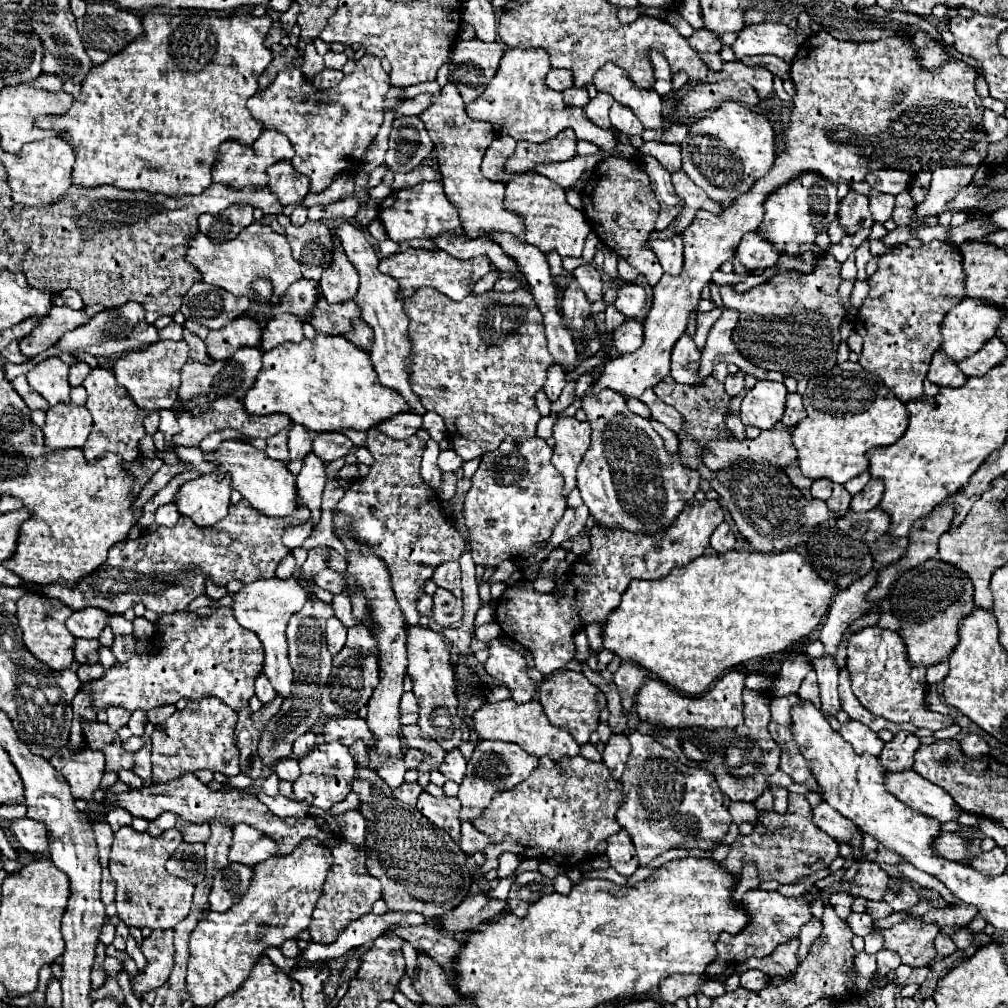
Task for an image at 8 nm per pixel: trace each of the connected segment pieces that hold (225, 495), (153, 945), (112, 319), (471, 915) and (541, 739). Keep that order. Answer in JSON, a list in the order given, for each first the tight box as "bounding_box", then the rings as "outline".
[{"bounding_box":[177,472,231,526],"outline":[[[209,472],[209,474],[199,476],[197,480],[185,482],[185,484],[179,488],[177,508],[179,508],[181,516],[191,518],[197,526],[213,526],[215,522],[219,522],[221,518],[227,516],[229,494],[231,494],[231,476],[225,474],[225,476],[221,478],[217,472]]]},{"bounding_box":[131,930,175,994],"outline":[[[153,930],[153,934],[143,940],[141,950],[147,958],[147,968],[131,982],[135,994],[145,994],[147,990],[159,988],[169,978],[175,962],[173,930]]]},{"bounding_box":[55,302,159,356],"outline":[[[125,302],[119,308],[105,308],[91,316],[85,326],[77,326],[73,332],[65,332],[61,340],[55,344],[59,352],[69,354],[83,354],[89,352],[93,356],[113,356],[113,354],[127,354],[133,350],[145,350],[143,346],[151,346],[159,342],[159,330],[145,320],[145,308],[139,302]]]},{"bounding_box":[445,892,507,932],"outline":[[[483,892],[469,894],[457,908],[453,908],[445,916],[445,926],[453,932],[463,932],[463,930],[477,930],[479,924],[499,916],[507,908],[505,900],[489,898]]]},{"bounding_box":[473,700,579,760],"outline":[[[515,700],[503,702],[485,702],[481,708],[473,712],[475,732],[481,740],[501,740],[501,742],[515,742],[523,746],[525,752],[541,758],[549,756],[551,760],[561,760],[561,756],[575,756],[579,754],[579,744],[567,730],[555,728],[549,718],[545,716],[541,704],[537,700],[517,704]]]}]

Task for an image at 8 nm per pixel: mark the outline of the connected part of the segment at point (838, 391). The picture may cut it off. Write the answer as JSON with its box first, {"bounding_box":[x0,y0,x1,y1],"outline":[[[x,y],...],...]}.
{"bounding_box":[789,362,909,484],"outline":[[[853,362],[835,364],[827,374],[811,378],[803,400],[807,418],[791,426],[789,432],[799,454],[799,468],[811,480],[829,478],[835,484],[845,484],[859,476],[869,466],[865,452],[895,444],[909,422],[905,404],[891,390],[885,390],[885,384],[875,374],[861,370]]]}

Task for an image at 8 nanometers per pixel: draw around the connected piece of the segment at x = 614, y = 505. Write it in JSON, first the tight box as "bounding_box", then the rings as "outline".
{"bounding_box":[577,382,701,534],"outline":[[[595,382],[589,386],[585,396],[581,398],[581,408],[587,414],[587,422],[591,424],[591,446],[583,456],[577,468],[577,488],[581,490],[583,504],[589,508],[599,526],[629,530],[633,534],[651,534],[651,528],[667,530],[673,526],[677,516],[683,512],[685,504],[693,500],[699,490],[701,474],[681,462],[681,450],[667,452],[663,438],[651,428],[649,420],[633,414],[627,408],[627,398],[615,390],[593,392]]]}

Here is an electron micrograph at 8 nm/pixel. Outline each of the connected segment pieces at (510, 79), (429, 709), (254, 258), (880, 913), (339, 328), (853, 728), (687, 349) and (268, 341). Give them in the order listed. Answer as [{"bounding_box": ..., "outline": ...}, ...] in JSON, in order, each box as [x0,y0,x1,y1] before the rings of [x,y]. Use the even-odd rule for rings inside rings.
[{"bounding_box":[465,48,617,152],"outline":[[[509,48],[505,50],[499,70],[495,78],[489,82],[485,92],[471,104],[465,106],[467,114],[473,120],[489,122],[495,132],[507,134],[515,140],[531,140],[531,142],[545,142],[557,136],[565,128],[573,128],[579,140],[593,142],[599,146],[601,152],[615,152],[617,140],[611,130],[603,130],[593,124],[581,108],[569,108],[563,104],[561,92],[549,90],[545,84],[545,76],[551,70],[549,54],[541,48]]]},{"bounding_box":[405,622,461,750],"outline":[[[405,622],[405,632],[407,632],[407,656],[409,656],[407,674],[413,678],[413,694],[419,704],[419,728],[423,730],[423,734],[437,740],[445,750],[453,750],[453,746],[461,742],[461,730],[459,730],[457,710],[453,708],[457,682],[455,682],[455,668],[451,662],[451,650],[441,634],[437,634],[431,628],[423,628],[421,624],[409,626]]]},{"bounding_box":[187,222,303,306],"outline":[[[259,222],[249,224],[245,230],[241,230],[241,234],[235,240],[229,240],[223,244],[213,244],[211,240],[207,240],[205,234],[197,234],[193,240],[189,240],[187,256],[189,256],[189,262],[193,262],[201,272],[203,282],[221,286],[235,296],[247,296],[255,302],[261,302],[263,306],[275,306],[283,298],[283,294],[289,290],[289,286],[303,278],[299,274],[299,264],[291,256],[287,238],[281,234],[275,234],[269,226],[263,226]],[[259,278],[265,278],[273,284],[273,294],[269,302],[263,300],[251,286]]]},{"bounding_box":[867,902,893,920],"outline":[[[867,902],[867,914],[873,918],[873,920],[879,920],[879,918],[885,918],[893,912],[893,908],[887,904],[887,902]]]},{"bounding_box":[305,298,361,334],"outline":[[[319,298],[313,312],[305,314],[305,318],[321,334],[347,334],[355,328],[353,320],[361,318],[361,310],[355,302],[327,304],[323,298]]]},{"bounding_box":[839,720,885,756],"outline":[[[851,720],[847,724],[841,724],[841,730],[839,732],[843,734],[843,738],[847,742],[853,744],[853,748],[855,748],[857,754],[869,752],[873,756],[879,756],[879,752],[885,746],[885,742],[869,726],[865,726],[865,724],[857,722],[857,720]]]},{"bounding_box":[671,334,701,384],"outline":[[[683,334],[671,354],[671,376],[679,384],[695,384],[699,378],[701,350],[695,346],[693,336]]]},{"bounding_box":[263,314,303,350],"outline":[[[277,314],[271,318],[263,330],[263,350],[273,350],[281,342],[301,342],[303,340],[303,326],[295,316]]]}]

